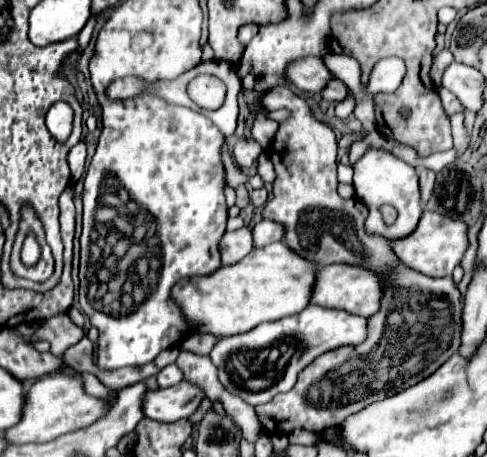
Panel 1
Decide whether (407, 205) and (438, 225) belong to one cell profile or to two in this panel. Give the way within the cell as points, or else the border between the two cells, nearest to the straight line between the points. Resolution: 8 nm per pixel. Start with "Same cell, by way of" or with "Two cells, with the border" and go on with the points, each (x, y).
Two cells, with the border (390, 243), (412, 234), (418, 227), (420, 218), (422, 218), (422, 214), (425, 211)

